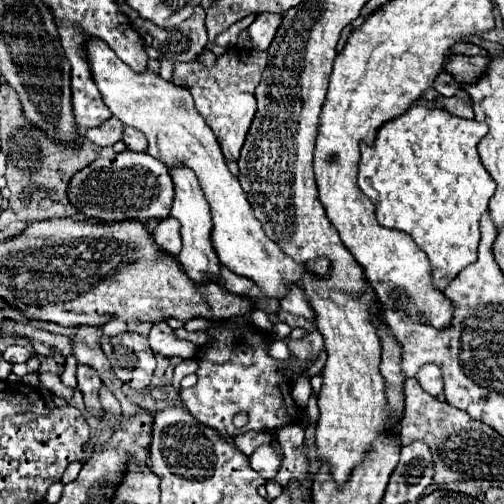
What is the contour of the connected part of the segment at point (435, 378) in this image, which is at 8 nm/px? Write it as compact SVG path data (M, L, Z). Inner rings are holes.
M424 365L420 369L420 373L416 375L416 379L420 381L422 389L426 389L426 393L430 395L438 395L442 393L442 377L440 377L440 369L436 365Z

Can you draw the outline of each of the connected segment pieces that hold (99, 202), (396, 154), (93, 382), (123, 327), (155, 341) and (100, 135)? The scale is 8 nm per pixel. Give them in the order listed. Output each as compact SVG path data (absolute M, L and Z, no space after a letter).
M122 151L122 153L110 153L108 157L98 157L92 161L88 167L80 169L68 183L68 199L70 203L88 219L96 221L126 221L126 219L136 219L146 223L148 219L166 219L170 215L172 207L172 197L174 197L174 185L170 179L168 169L156 161L148 153L134 153L134 151Z
M412 105L404 115L386 121L372 145L362 143L362 161L358 173L358 187L376 205L378 223L412 235L416 245L426 251L432 263L432 277L438 289L444 289L466 265L476 259L480 241L480 217L488 211L488 203L494 195L496 183L484 169L476 145L488 133L486 123L474 119L462 119L446 109L430 109L424 105Z
M78 365L76 377L78 377L78 389L84 393L86 407L90 409L92 415L102 417L104 411L102 411L102 405L98 401L98 389L100 389L102 381L100 381L98 373L92 367L88 367L88 365Z
M113 319L112 321L109 321L103 325L102 330L106 336L113 337L120 333L128 331L128 328L125 322L118 319Z
M156 321L148 333L148 343L154 353L160 353L164 357L178 355L182 359L188 359L196 353L196 345L190 341L182 341L174 335L174 331L168 327L166 321Z
M110 117L100 127L92 127L86 131L86 139L96 143L98 147L112 147L116 141L122 139L122 121L116 121L116 117Z

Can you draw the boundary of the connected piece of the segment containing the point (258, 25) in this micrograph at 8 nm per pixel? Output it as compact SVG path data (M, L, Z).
M260 13L254 19L254 23L246 29L248 35L250 35L252 47L254 49L260 49L260 51L266 51L268 45L272 43L272 37L274 37L280 21L282 21L282 15L276 15L276 13Z

